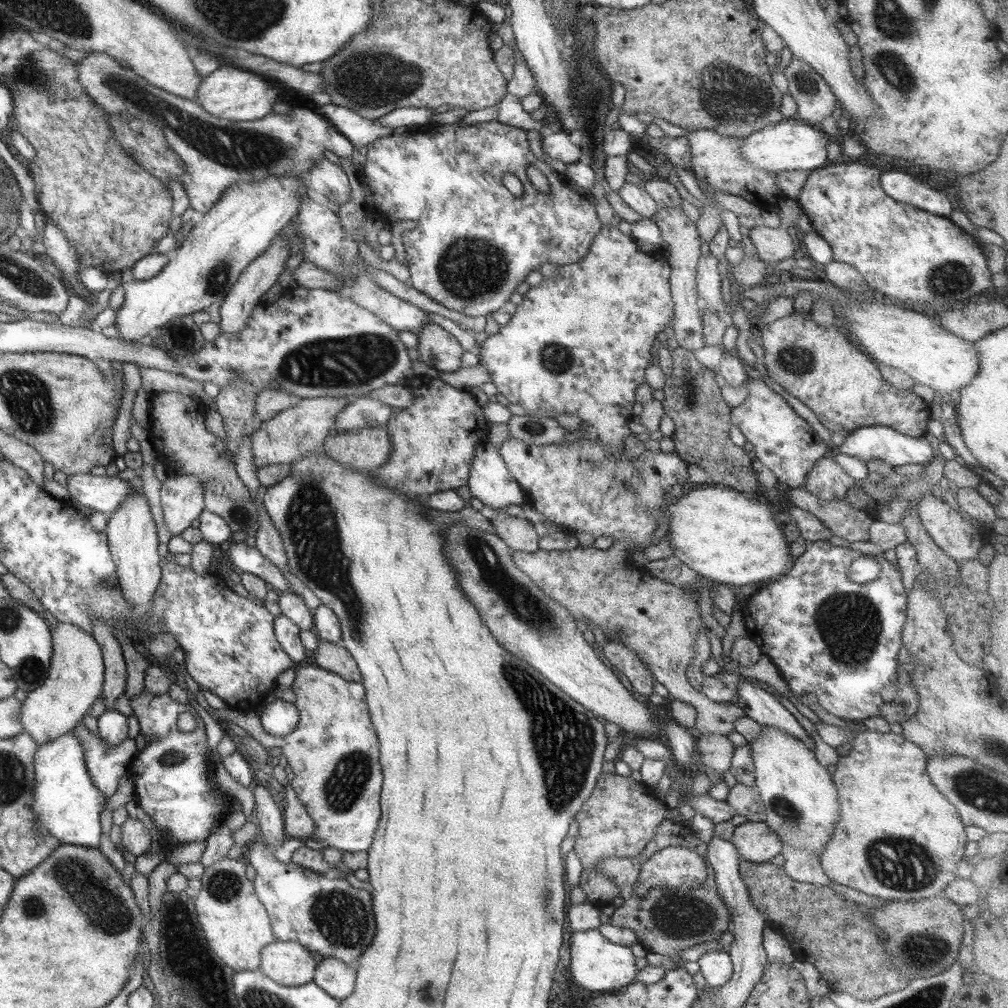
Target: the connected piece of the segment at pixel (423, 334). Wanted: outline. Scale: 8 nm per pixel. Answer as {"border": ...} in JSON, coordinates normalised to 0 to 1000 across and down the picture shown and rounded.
{"border":[[[429,318],[417,325],[415,353],[417,358],[434,368],[452,369],[461,351],[454,337]]]}

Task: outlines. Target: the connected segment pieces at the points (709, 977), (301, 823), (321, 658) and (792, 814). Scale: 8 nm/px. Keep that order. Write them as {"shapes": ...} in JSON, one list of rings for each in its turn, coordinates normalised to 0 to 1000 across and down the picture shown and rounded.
{"shapes":[[[[716,941],[700,943],[691,952],[701,974],[701,982],[710,981],[718,978],[726,968],[727,956],[725,948]]],[[[292,784],[282,785],[281,791],[284,792],[283,804],[281,805],[282,824],[294,832],[312,832],[312,815],[309,810],[304,807],[300,797],[296,795],[296,789]]],[[[317,634],[316,640],[313,645],[311,646],[311,659],[315,660],[317,663],[337,670],[341,675],[359,677],[359,670],[356,666],[354,657],[350,654],[350,651],[340,641],[334,638],[328,638]]],[[[755,719],[755,729],[741,740],[749,761],[748,780],[759,800],[758,815],[774,829],[778,839],[804,843],[813,853],[833,810],[831,784],[820,762],[809,753],[808,744],[770,721]]]]}

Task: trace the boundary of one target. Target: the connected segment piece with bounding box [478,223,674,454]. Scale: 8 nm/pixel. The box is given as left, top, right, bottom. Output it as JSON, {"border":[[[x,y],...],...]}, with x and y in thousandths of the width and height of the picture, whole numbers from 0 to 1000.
{"border":[[[610,221],[597,223],[595,230],[589,235],[583,250],[571,262],[555,263],[552,274],[549,276],[542,275],[537,278],[538,282],[533,285],[528,284],[519,293],[520,299],[513,304],[506,319],[502,323],[497,323],[494,331],[484,333],[483,337],[477,340],[478,346],[474,348],[475,361],[482,364],[482,368],[486,370],[488,381],[505,399],[515,401],[522,407],[522,412],[526,413],[552,415],[553,411],[571,411],[571,413],[577,415],[577,422],[570,434],[577,437],[593,438],[596,440],[596,444],[599,444],[600,448],[604,448],[604,450],[618,448],[619,446],[619,438],[626,430],[623,418],[626,417],[627,403],[631,399],[631,386],[640,380],[641,365],[650,359],[647,354],[647,344],[649,343],[649,337],[652,335],[651,331],[661,327],[663,320],[669,315],[669,302],[664,280],[666,264],[662,256],[657,252],[637,250],[633,245],[633,241],[625,233],[617,231],[612,223]]]}

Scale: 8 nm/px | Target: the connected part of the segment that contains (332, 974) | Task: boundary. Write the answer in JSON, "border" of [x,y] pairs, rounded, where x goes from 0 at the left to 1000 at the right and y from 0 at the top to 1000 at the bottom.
{"border":[[[328,948],[321,949],[313,957],[312,966],[311,973],[336,993],[347,988],[353,976],[354,964],[351,960]]]}

